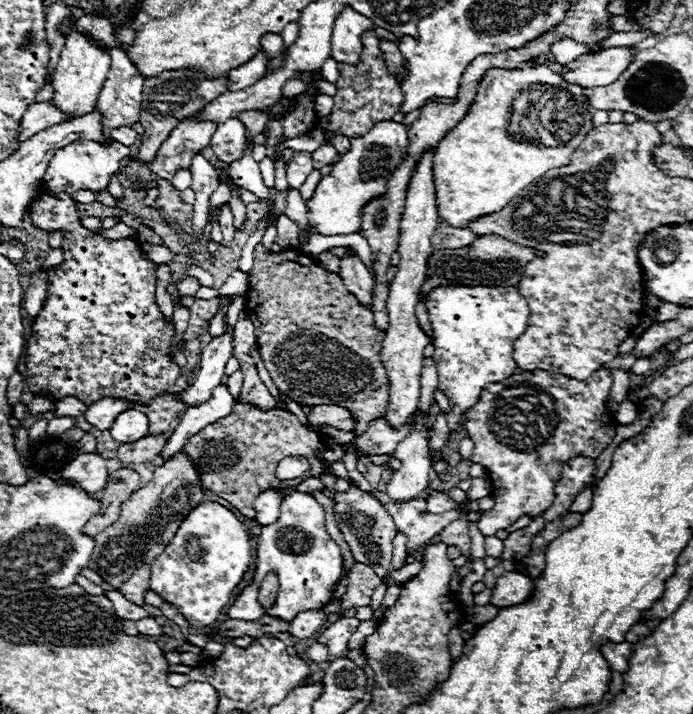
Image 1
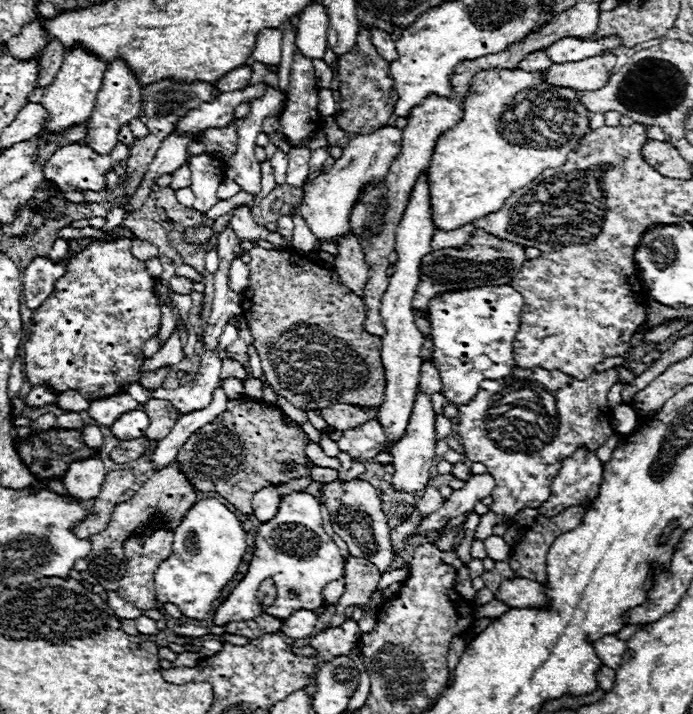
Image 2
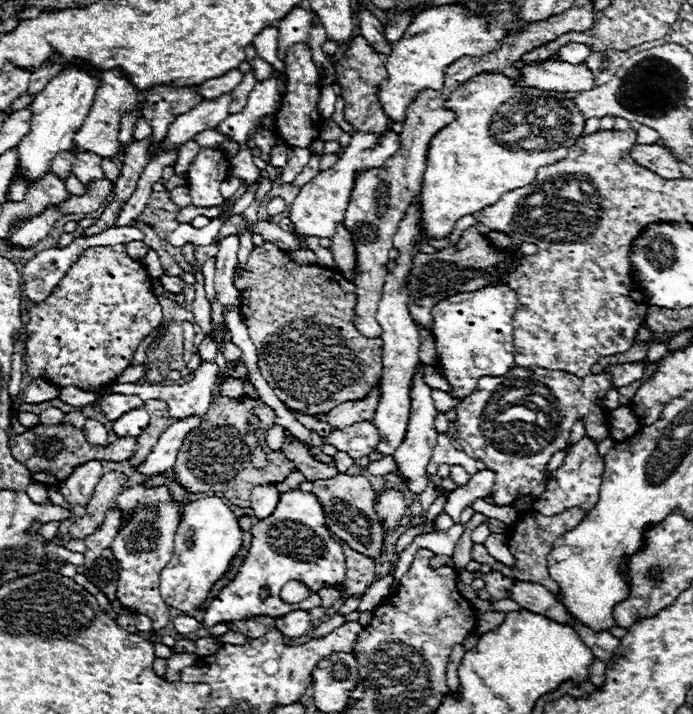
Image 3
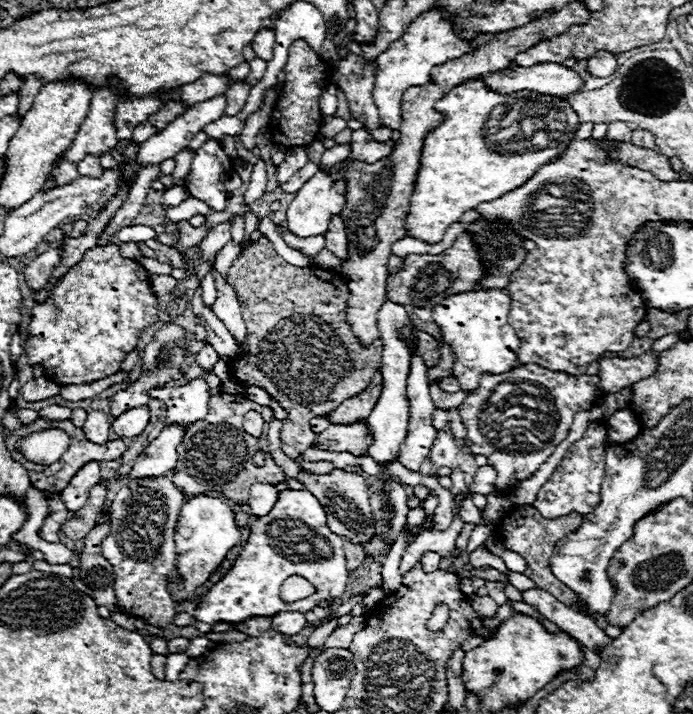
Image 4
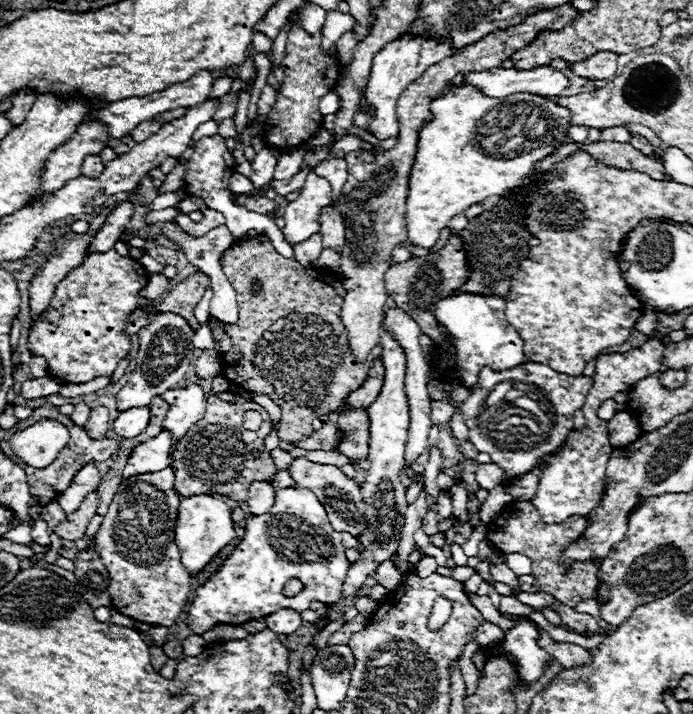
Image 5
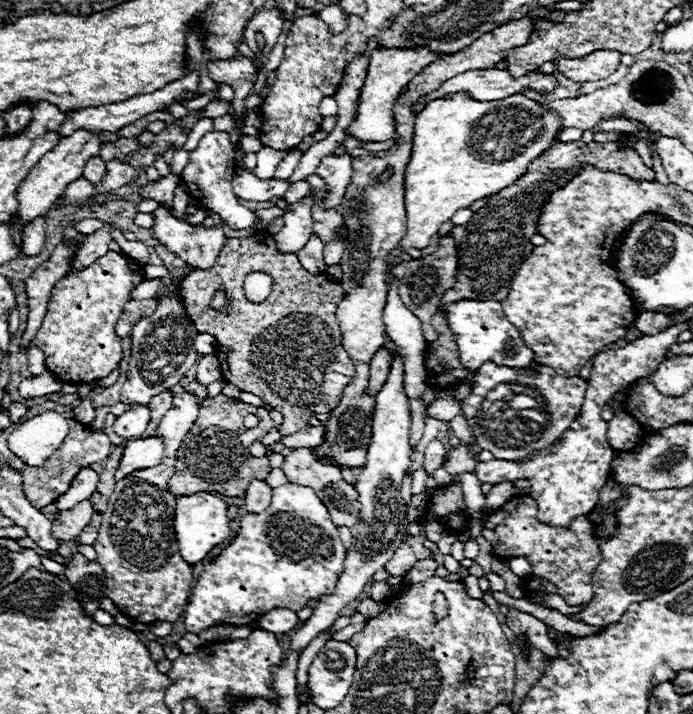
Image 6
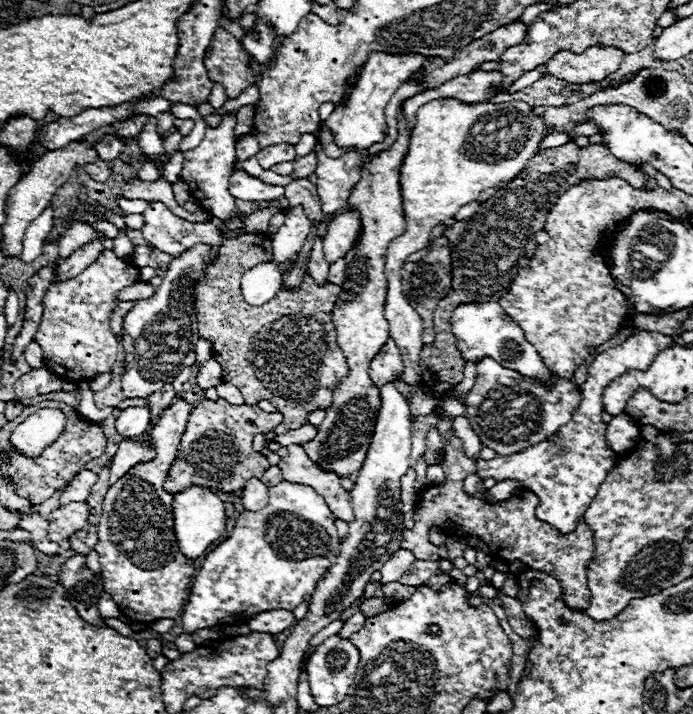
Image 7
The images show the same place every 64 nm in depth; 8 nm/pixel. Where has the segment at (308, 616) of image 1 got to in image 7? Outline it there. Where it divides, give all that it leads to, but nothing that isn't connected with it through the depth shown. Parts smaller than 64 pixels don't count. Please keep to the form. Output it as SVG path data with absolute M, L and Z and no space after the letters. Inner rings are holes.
M284 609L260 612L260 616L248 620L248 628L252 632L266 632L266 634L280 634L292 628L296 622L294 614Z

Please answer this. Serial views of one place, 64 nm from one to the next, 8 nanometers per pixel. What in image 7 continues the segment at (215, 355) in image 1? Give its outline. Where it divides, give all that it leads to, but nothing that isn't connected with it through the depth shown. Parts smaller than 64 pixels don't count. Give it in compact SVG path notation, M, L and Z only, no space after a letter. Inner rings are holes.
M186 400L174 402L160 418L160 422L150 432L150 442L156 446L158 456L152 462L142 462L130 468L118 482L110 486L110 490L104 496L102 502L102 518L98 522L98 542L94 550L100 556L100 570L104 576L104 588L112 596L112 600L122 608L122 614L138 620L138 622L154 622L160 618L178 618L182 614L182 608L188 600L190 584L194 580L194 562L186 558L176 542L174 534L174 516L172 516L172 500L174 496L164 490L164 480L168 476L168 468L172 466L172 460L176 460L176 452L180 446L180 438L188 426L188 416L192 414L192 404Z

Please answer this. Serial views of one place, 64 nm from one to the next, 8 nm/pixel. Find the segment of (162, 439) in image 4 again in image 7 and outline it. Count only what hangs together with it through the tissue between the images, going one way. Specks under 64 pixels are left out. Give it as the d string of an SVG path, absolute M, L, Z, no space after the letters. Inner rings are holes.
M124 440L118 444L118 452L112 458L112 468L110 468L110 482L120 480L120 476L124 476L124 472L128 472L128 468L132 468L132 464L140 464L144 460L150 460L152 456L156 456L156 450L152 448L152 444L148 440Z

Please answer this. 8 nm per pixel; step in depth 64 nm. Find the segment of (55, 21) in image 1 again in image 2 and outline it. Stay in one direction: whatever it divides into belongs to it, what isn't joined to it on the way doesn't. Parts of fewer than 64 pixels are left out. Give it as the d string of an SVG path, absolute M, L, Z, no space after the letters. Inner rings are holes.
M50 38L46 50L44 50L44 56L42 56L42 68L40 68L40 74L38 74L38 86L48 86L56 72L60 70L60 64L62 64L62 54L64 54L64 46L60 44L60 40L56 38Z

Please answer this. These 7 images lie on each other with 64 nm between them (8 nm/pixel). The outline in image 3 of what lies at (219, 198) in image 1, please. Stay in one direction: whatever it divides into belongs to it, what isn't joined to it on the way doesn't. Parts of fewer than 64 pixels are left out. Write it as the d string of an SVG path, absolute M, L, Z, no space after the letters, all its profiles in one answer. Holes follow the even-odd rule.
M228 176L228 180L224 180L224 184L220 184L220 194L222 194L224 198L230 198L230 196L234 196L234 192L236 192L238 188L240 188L240 180Z

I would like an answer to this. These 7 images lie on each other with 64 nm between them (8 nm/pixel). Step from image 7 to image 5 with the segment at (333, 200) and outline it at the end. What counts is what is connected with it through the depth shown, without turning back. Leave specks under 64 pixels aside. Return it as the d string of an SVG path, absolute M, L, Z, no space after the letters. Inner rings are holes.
M322 160L316 168L316 174L324 176L330 184L332 184L332 196L338 198L342 194L342 186L348 178L348 170L346 170L346 162L342 160Z

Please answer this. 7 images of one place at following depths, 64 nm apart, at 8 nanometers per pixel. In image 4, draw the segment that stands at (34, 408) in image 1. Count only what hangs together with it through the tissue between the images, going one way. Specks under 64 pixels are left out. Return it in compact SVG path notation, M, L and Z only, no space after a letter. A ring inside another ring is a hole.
M46 376L34 378L34 380L30 380L28 384L24 384L20 388L20 396L26 402L40 402L40 400L56 396L58 392L60 392L60 386L56 382L52 382L52 380L48 380Z

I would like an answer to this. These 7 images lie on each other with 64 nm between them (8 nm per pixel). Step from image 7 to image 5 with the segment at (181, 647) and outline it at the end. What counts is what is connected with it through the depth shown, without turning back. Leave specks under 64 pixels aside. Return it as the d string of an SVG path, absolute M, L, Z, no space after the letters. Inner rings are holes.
M188 636L184 642L182 642L182 648L184 648L184 656L198 656L206 646L206 640L202 636Z

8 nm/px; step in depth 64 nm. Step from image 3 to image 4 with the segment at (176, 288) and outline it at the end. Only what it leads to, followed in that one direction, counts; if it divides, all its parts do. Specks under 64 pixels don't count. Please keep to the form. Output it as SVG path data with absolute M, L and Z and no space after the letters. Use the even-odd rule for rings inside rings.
M150 276L150 284L152 284L152 292L156 296L162 296L162 294L168 294L168 292L174 292L176 286L178 286L178 280L172 278L172 276Z

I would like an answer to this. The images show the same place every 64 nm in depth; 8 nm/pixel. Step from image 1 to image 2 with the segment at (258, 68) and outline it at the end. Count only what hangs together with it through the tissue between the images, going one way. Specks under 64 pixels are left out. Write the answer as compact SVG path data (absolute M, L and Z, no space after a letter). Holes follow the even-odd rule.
M240 66L232 72L228 72L226 76L222 76L220 80L216 80L220 92L232 92L232 90L242 90L244 86L248 86L248 80L252 76L252 66Z

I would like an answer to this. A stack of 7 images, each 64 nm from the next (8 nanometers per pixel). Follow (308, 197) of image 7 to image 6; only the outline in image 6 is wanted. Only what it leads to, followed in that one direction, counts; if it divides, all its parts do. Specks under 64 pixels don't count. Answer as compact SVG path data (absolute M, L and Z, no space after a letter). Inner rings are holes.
M300 180L288 188L288 192L284 194L284 200L286 200L286 204L294 204L294 202L302 200L306 194L310 194L310 186L306 180ZM314 206L312 208L312 218L314 218L314 232L320 236L320 240L324 240L324 244L336 240L336 236L340 234L340 228L344 224L342 214L338 214L332 208L322 210L320 206Z

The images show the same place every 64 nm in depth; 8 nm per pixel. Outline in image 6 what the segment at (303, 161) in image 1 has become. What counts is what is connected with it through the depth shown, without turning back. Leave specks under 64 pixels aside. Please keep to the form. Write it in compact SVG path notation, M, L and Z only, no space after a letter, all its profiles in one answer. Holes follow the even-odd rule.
M292 148L292 150L288 152L288 156L276 166L274 178L278 178L278 180L286 180L286 178L290 178L290 176L294 174L294 168L296 168L296 164L298 164L300 158L302 158L302 150Z

